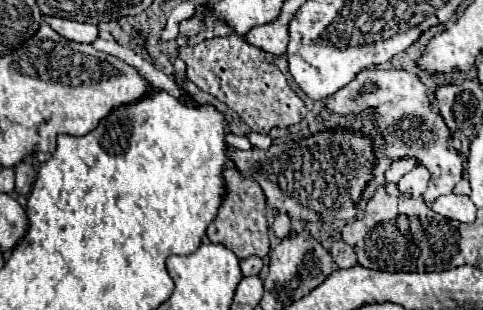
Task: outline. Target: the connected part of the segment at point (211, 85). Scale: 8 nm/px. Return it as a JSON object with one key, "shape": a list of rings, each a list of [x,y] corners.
{"shape":[[[238,35],[206,39],[194,47],[182,47],[178,55],[188,65],[188,79],[204,93],[214,95],[234,109],[252,131],[270,133],[274,127],[296,125],[306,115],[304,101],[292,91],[284,73],[274,63],[264,60],[262,49],[252,47]]]}

